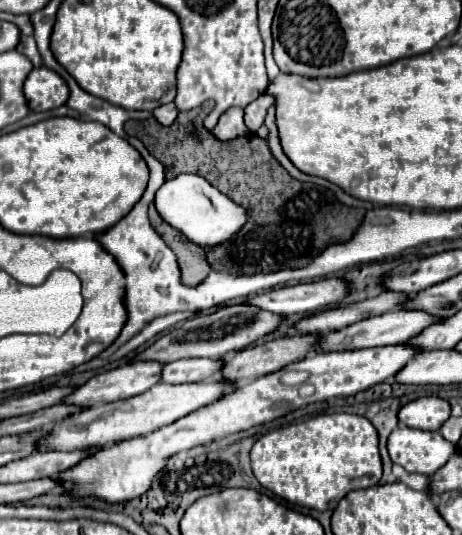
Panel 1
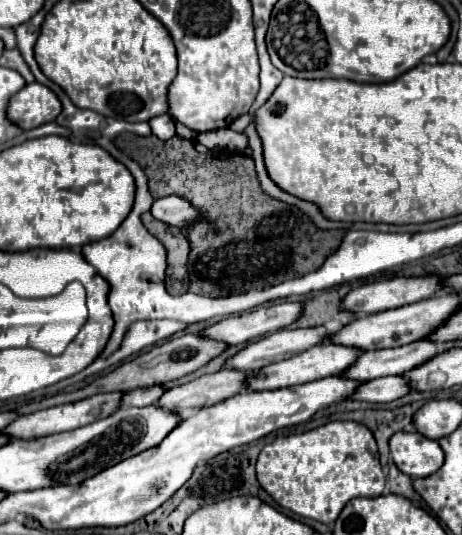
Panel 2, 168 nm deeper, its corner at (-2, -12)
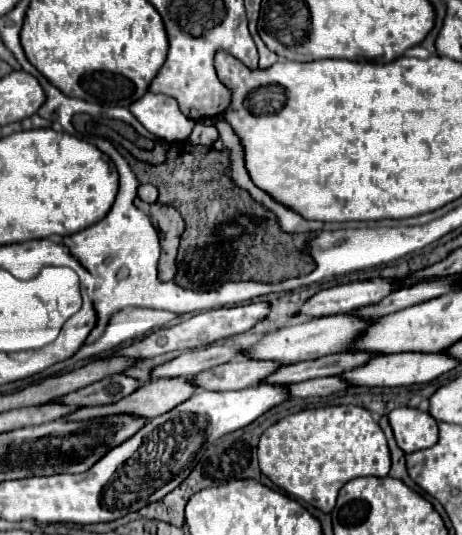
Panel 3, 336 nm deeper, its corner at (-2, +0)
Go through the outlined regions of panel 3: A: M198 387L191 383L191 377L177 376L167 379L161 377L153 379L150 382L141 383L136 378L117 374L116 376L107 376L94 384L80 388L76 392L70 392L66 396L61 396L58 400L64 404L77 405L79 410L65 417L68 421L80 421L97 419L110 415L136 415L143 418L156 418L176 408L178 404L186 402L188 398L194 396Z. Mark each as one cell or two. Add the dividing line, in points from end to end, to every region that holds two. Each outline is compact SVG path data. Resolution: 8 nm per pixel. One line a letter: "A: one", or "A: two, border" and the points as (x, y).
A: two, border (142, 383), (115, 403), (79, 407)

